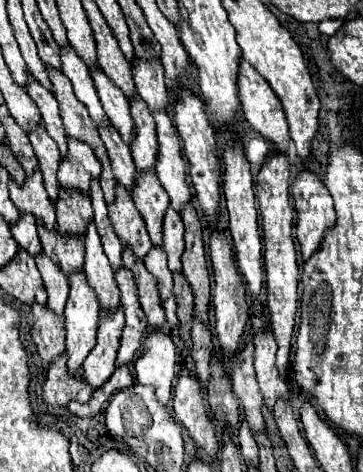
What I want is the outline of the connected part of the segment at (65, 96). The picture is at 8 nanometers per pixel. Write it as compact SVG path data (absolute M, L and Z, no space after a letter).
M46 67L48 71L48 79L52 83L52 89L54 89L54 97L60 105L60 117L64 121L64 129L70 137L78 139L78 141L84 141L88 143L94 151L96 151L96 157L102 165L102 175L100 175L100 187L104 191L104 199L106 203L110 205L112 199L114 199L114 187L116 187L116 179L112 175L112 169L110 169L110 159L108 159L108 153L106 153L106 147L98 135L98 129L94 125L94 121L90 119L88 115L88 109L76 99L74 91L72 91L72 83L68 83L68 77L58 71L58 69L52 69L52 67Z

